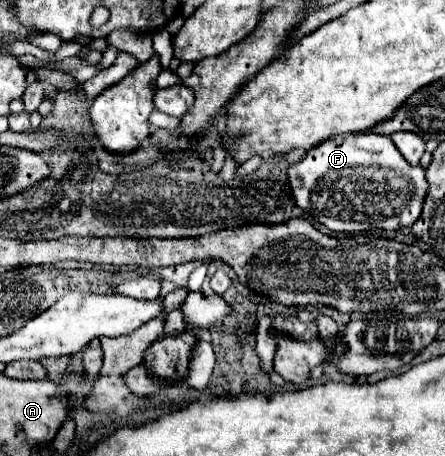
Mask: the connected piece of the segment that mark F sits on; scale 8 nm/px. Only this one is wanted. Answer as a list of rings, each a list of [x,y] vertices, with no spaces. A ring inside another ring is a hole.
[[[372,133],[326,139],[312,147],[302,161],[290,165],[288,177],[296,205],[306,213],[318,215],[324,227],[338,233],[412,227],[428,195],[424,169],[420,165],[410,165],[390,137]],[[366,169],[372,169],[370,177],[366,177]]]

